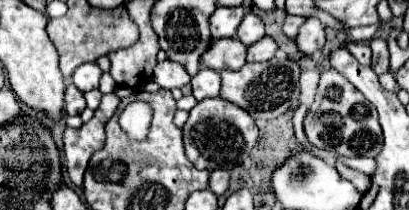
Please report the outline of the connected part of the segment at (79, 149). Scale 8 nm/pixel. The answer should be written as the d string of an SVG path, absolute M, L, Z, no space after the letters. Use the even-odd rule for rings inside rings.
M110 93L102 97L100 107L94 111L94 117L82 125L82 129L64 131L64 153L68 177L74 185L82 185L82 175L88 168L88 161L94 151L104 147L104 125L114 115L120 99Z

